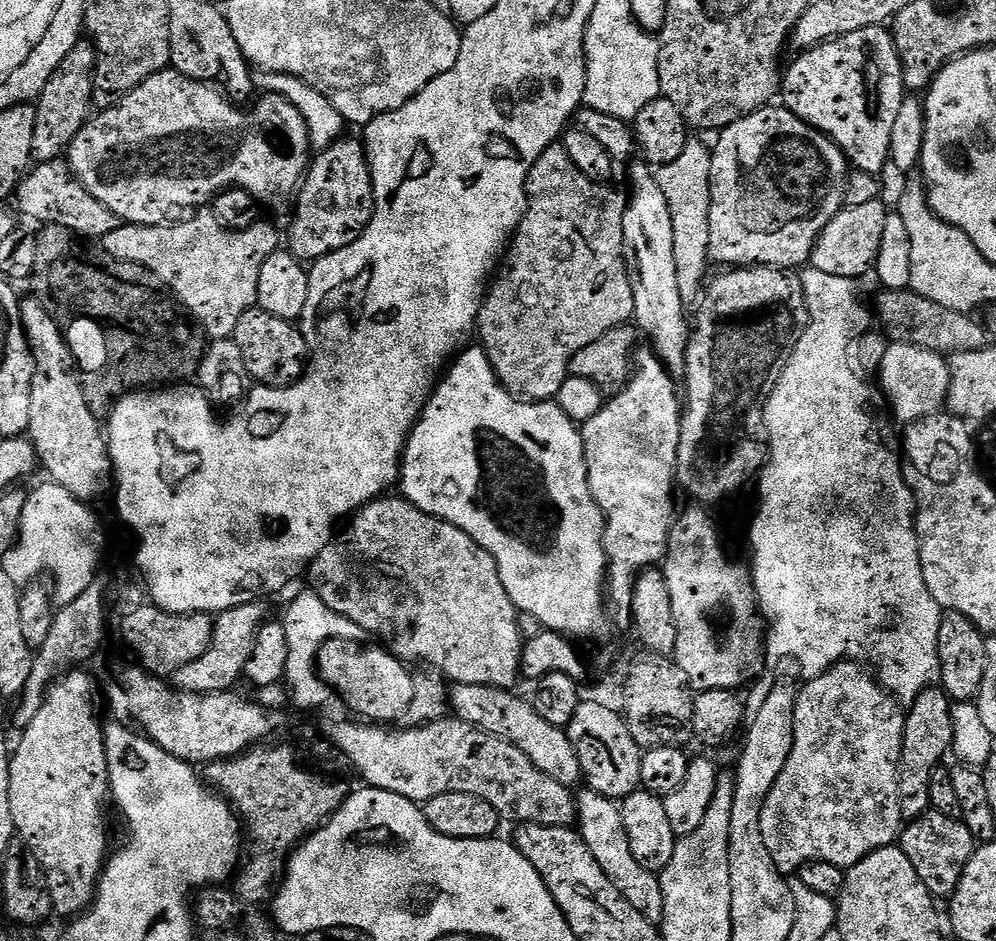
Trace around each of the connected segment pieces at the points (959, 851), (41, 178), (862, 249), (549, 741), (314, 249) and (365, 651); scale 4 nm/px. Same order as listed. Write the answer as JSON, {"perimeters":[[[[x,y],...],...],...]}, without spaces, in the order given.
{"perimeters":[[[[929,810],[916,820],[905,823],[898,837],[898,847],[906,854],[906,858],[910,858],[910,866],[918,870],[918,878],[922,878],[926,890],[933,897],[951,898],[955,894],[964,867],[978,847],[978,840],[972,837],[971,830],[962,821],[963,819]]],[[[64,158],[37,163],[17,185],[15,200],[15,211],[21,217],[29,216],[30,219],[37,220],[37,225],[40,226],[53,224],[56,227],[65,227],[80,238],[89,236],[90,239],[99,241],[106,234],[110,234],[110,230],[118,227],[114,213],[106,210],[102,202],[98,202],[84,189]]],[[[879,199],[862,205],[841,208],[839,214],[820,232],[816,245],[812,248],[811,267],[822,270],[822,274],[834,274],[838,278],[856,280],[864,271],[871,269],[882,241],[882,230],[886,225],[889,209],[880,205]]],[[[452,684],[450,712],[455,719],[518,746],[518,750],[522,750],[522,754],[526,754],[526,758],[530,758],[530,762],[534,762],[534,766],[542,770],[542,774],[554,778],[554,782],[569,790],[575,789],[575,784],[579,785],[584,775],[582,762],[578,762],[578,754],[574,754],[574,746],[567,731],[558,726],[550,726],[550,722],[546,722],[546,718],[542,718],[538,715],[538,710],[534,710],[532,703],[525,697],[523,700],[522,697],[515,696],[516,694],[515,691],[494,686]]],[[[344,136],[319,151],[309,163],[297,198],[296,214],[289,232],[286,232],[288,250],[295,258],[315,262],[356,242],[376,212],[372,172],[363,143]]],[[[328,640],[320,647],[316,655],[316,667],[321,680],[328,685],[333,693],[336,692],[357,712],[357,717],[368,722],[396,722],[405,715],[414,698],[412,685],[413,673],[408,672],[409,665],[393,656],[391,652],[380,648],[359,648],[361,645],[348,640]]]]}

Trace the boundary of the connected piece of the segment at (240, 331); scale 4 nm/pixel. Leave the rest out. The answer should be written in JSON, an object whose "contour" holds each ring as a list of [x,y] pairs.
{"contour":[[[257,306],[246,310],[246,314],[238,318],[231,339],[238,342],[238,350],[242,350],[242,362],[246,362],[246,370],[257,385],[289,388],[304,376],[304,369],[308,366],[308,347],[293,321],[274,318],[274,314],[266,314],[266,310]]]}

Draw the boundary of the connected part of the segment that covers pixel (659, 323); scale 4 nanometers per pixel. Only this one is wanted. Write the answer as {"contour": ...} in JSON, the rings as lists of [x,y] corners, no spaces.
{"contour":[[[642,160],[633,161],[630,170],[630,182],[632,188],[632,200],[627,201],[623,214],[623,256],[628,266],[631,278],[632,301],[635,310],[633,319],[639,331],[650,338],[651,347],[661,361],[667,366],[668,372],[673,377],[683,377],[685,372],[685,354],[688,350],[688,340],[691,336],[691,325],[684,311],[686,305],[678,291],[678,276],[674,259],[674,230],[670,219],[670,210],[665,204],[665,196],[661,194],[653,169]]]}

